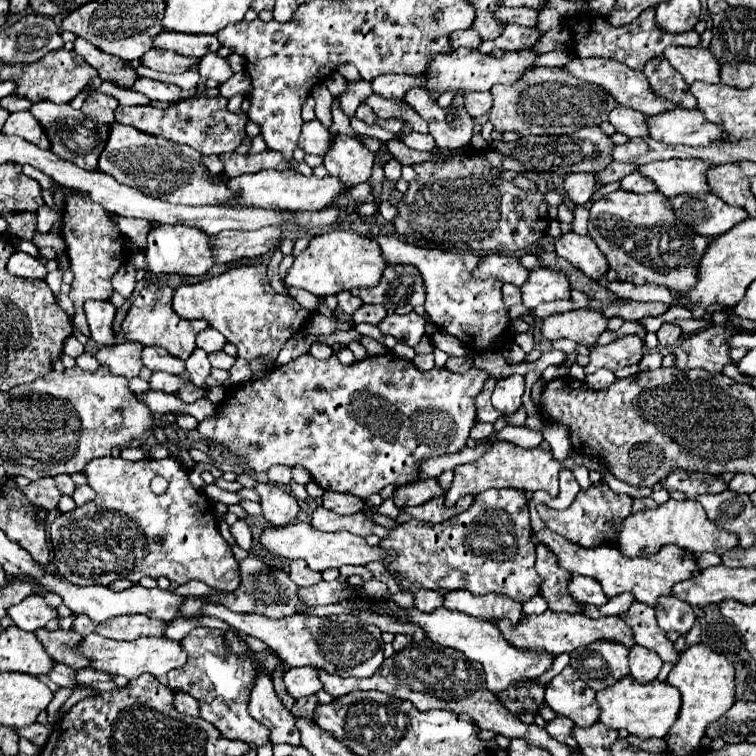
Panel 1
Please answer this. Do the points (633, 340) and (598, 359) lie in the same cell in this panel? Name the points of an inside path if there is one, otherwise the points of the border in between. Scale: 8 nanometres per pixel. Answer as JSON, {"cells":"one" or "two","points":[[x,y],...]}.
{"cells":"one","points":[[613,349]]}

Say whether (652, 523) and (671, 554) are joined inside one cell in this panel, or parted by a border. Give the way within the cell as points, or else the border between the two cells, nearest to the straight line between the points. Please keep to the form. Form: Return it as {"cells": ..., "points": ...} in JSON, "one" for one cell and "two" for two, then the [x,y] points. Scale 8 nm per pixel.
{"cells":"two","points":[[639,554],[640,552],[655,554],[662,546],[673,544],[678,545],[681,549],[686,549],[690,554],[696,554],[697,557]]}

